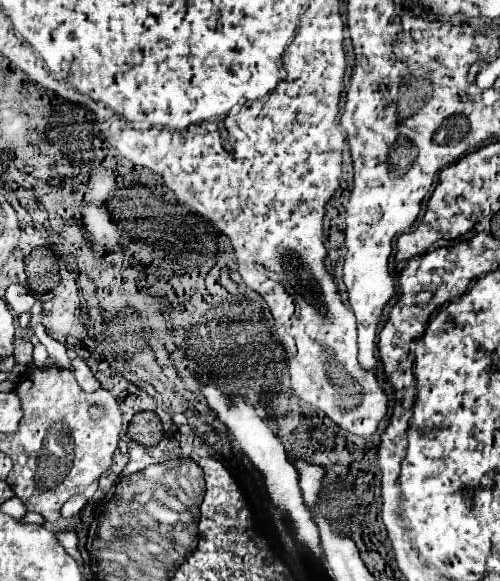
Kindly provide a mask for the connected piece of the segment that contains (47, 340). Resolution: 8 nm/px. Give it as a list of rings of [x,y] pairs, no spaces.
[[[29,322],[28,328],[31,327],[34,329],[35,335],[38,337],[40,343],[46,347],[49,355],[55,359],[56,364],[71,370],[71,360],[67,355],[67,347],[50,337],[41,322],[36,324]]]

